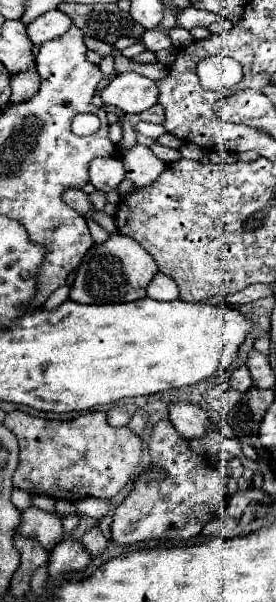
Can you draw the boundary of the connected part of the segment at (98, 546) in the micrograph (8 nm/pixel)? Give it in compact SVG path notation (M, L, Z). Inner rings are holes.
M99 526L89 528L89 532L81 538L81 544L95 556L95 554L103 554L107 548L107 540L103 536L103 532L99 530Z

